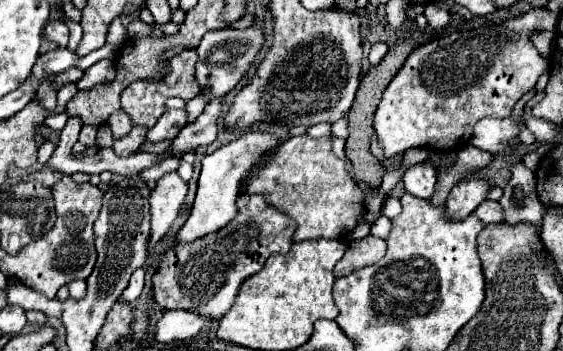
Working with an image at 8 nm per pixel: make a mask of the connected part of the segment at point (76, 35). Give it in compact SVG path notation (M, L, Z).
M62 16L62 20L68 24L68 28L70 28L70 42L68 42L68 50L70 52L74 52L76 50L76 46L80 44L80 40L82 40L82 28L80 28L80 24L76 24L76 22L72 22L72 20L68 20L68 18L64 18Z

